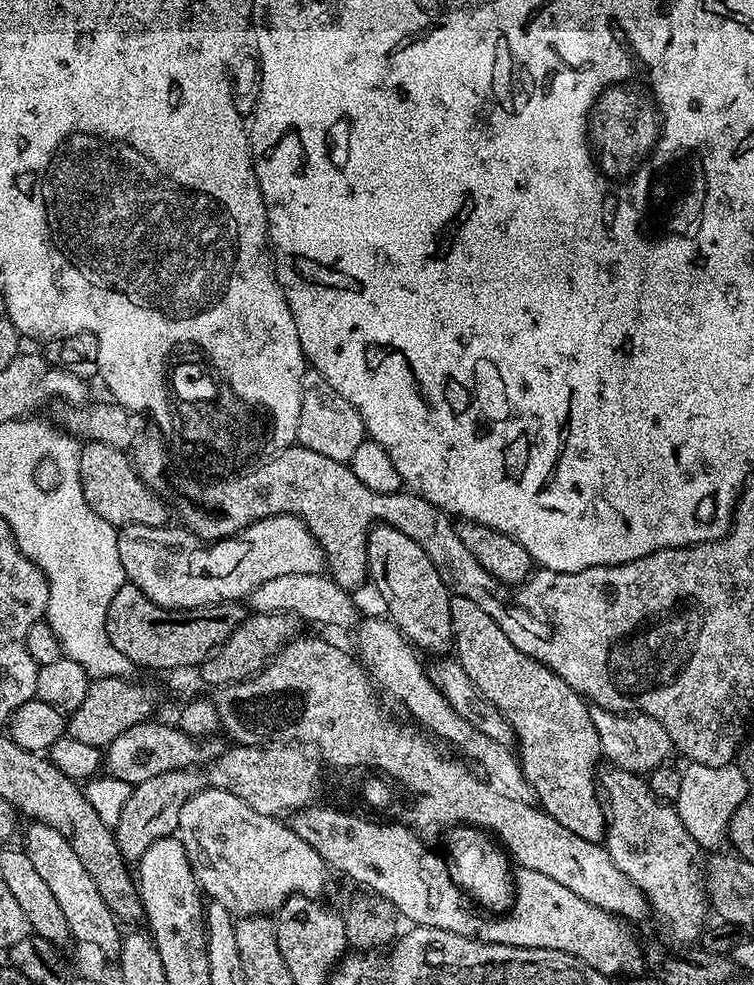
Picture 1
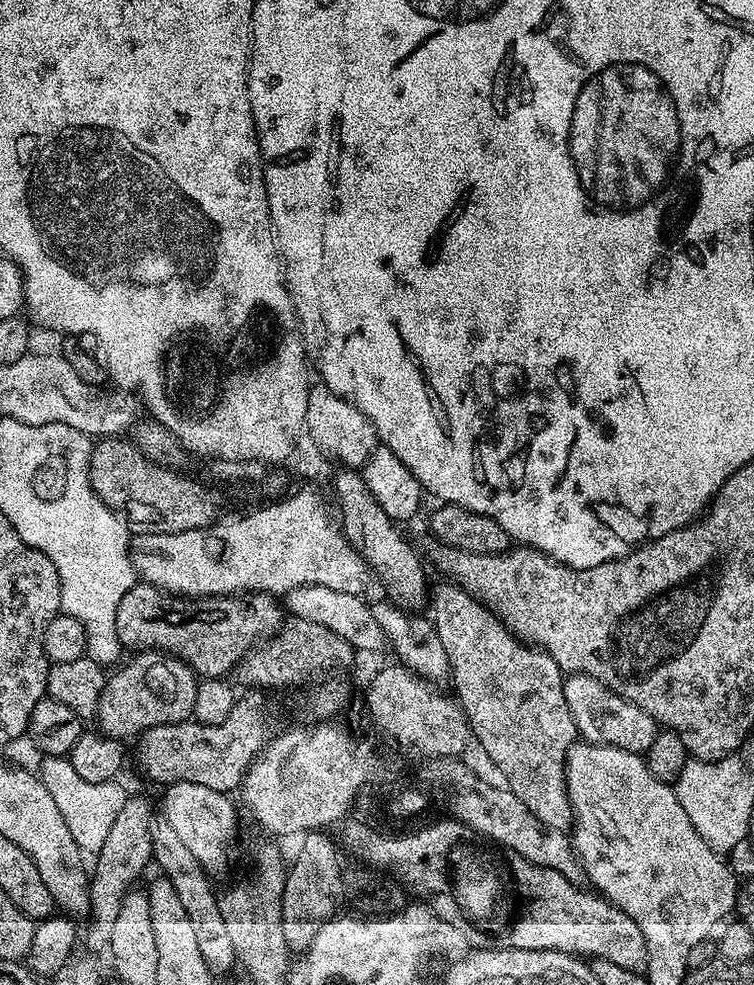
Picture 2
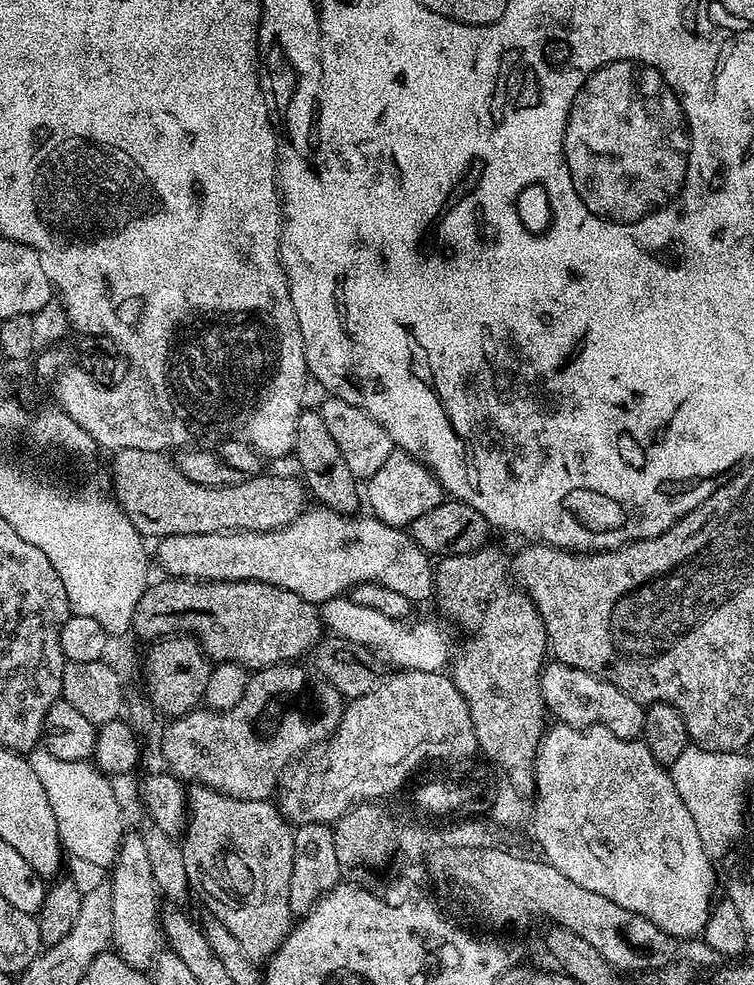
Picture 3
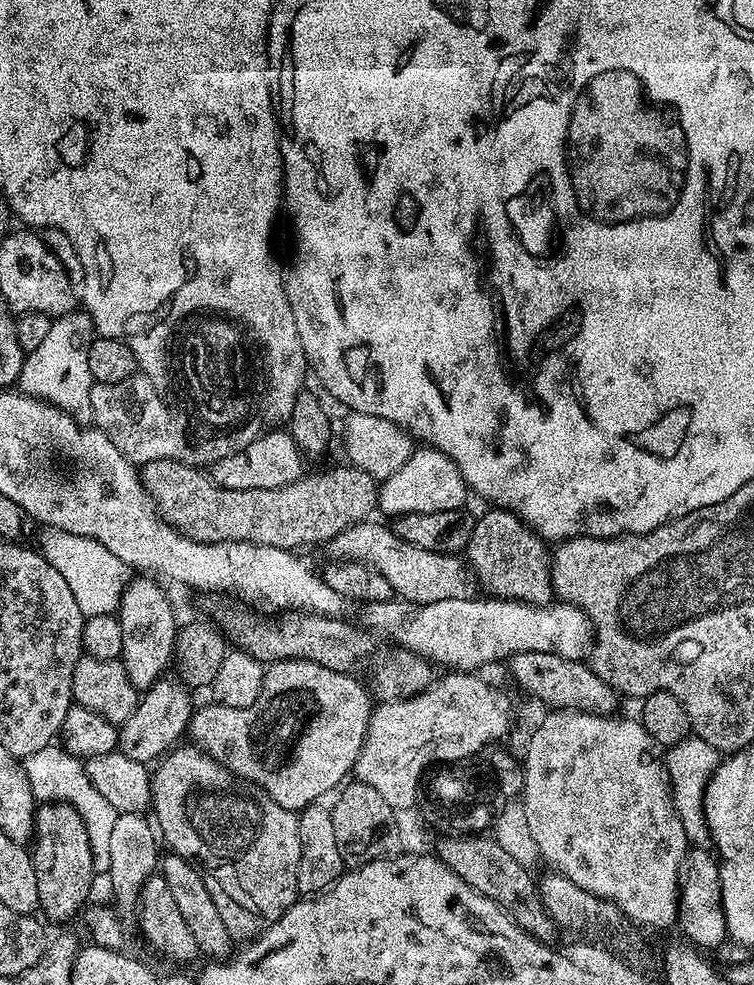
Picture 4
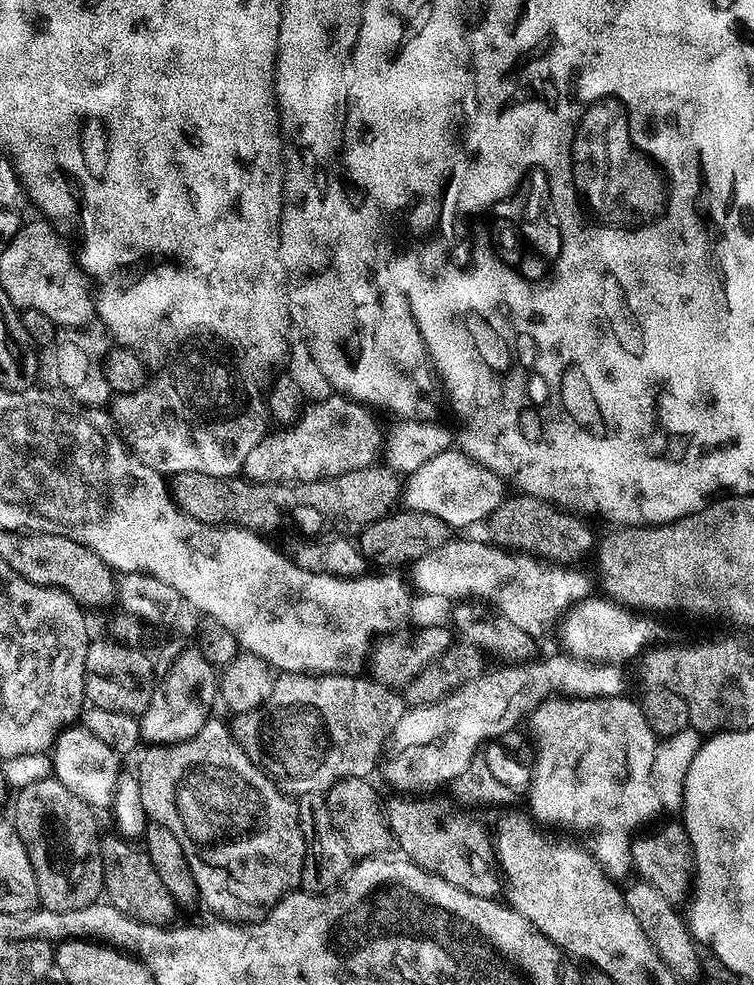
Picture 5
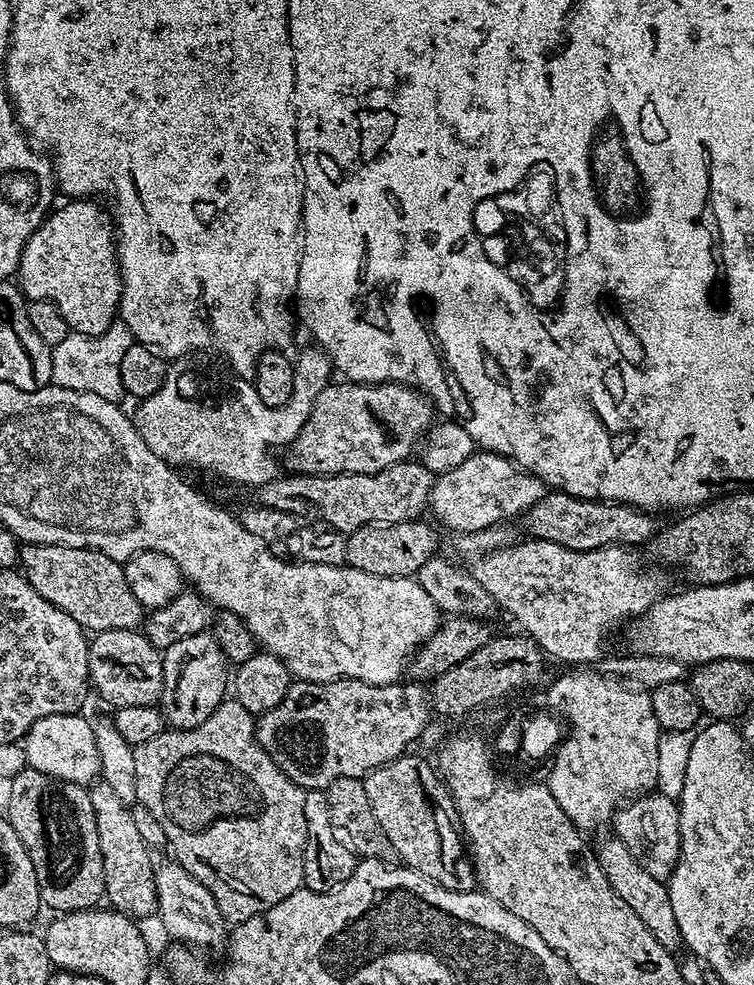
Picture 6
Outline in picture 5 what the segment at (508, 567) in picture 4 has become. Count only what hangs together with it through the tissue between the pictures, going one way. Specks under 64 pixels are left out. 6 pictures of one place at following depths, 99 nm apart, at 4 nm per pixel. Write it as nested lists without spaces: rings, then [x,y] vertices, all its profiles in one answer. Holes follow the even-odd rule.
[[[512,495],[495,508],[486,521],[488,532],[492,535],[491,543],[495,547],[527,554],[556,566],[572,566],[575,560],[582,559],[587,552],[589,555],[594,546],[594,536],[592,540],[592,528],[584,521],[587,519],[536,496]]]

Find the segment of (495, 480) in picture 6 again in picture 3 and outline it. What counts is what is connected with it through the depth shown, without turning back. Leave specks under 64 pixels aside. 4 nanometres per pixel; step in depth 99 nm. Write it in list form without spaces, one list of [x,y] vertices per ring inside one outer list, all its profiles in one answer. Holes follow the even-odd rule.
[[[393,450],[390,458],[382,462],[382,467],[378,469],[378,474],[374,474],[366,481],[366,504],[369,504],[371,515],[377,520],[381,520],[386,526],[391,528],[407,529],[422,514],[427,514],[429,510],[434,510],[446,498],[444,487],[438,482],[438,478],[422,462],[418,462],[409,452]]]

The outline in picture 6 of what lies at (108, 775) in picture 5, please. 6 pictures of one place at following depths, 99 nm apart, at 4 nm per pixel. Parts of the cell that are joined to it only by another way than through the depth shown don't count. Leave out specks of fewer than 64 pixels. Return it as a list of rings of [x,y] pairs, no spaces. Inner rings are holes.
[[[54,714],[42,718],[22,741],[27,767],[45,772],[56,780],[71,784],[91,785],[100,776],[98,746],[92,729],[93,721],[84,714]]]

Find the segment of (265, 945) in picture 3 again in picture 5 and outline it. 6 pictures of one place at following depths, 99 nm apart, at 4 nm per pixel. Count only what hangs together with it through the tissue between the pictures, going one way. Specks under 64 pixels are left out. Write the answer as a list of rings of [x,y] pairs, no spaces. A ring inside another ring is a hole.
[[[209,718],[189,740],[145,747],[145,752],[139,753],[140,769],[135,769],[134,775],[142,790],[142,806],[149,821],[166,826],[178,838],[202,904],[221,921],[250,924],[263,920],[283,896],[301,887],[306,842],[298,822],[296,800],[281,792],[240,749],[229,725],[216,719]]]

